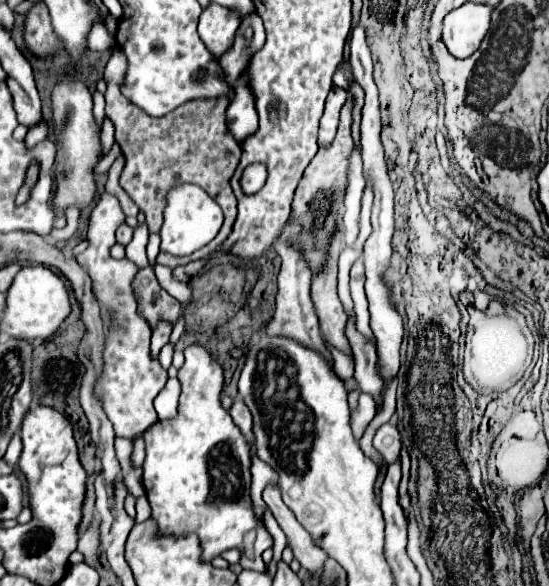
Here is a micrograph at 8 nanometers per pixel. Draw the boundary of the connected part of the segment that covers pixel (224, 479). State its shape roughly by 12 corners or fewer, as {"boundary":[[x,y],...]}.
{"boundary":[[184,350],[180,410],[146,432],[158,532],[202,560],[272,548],[222,368]]}

